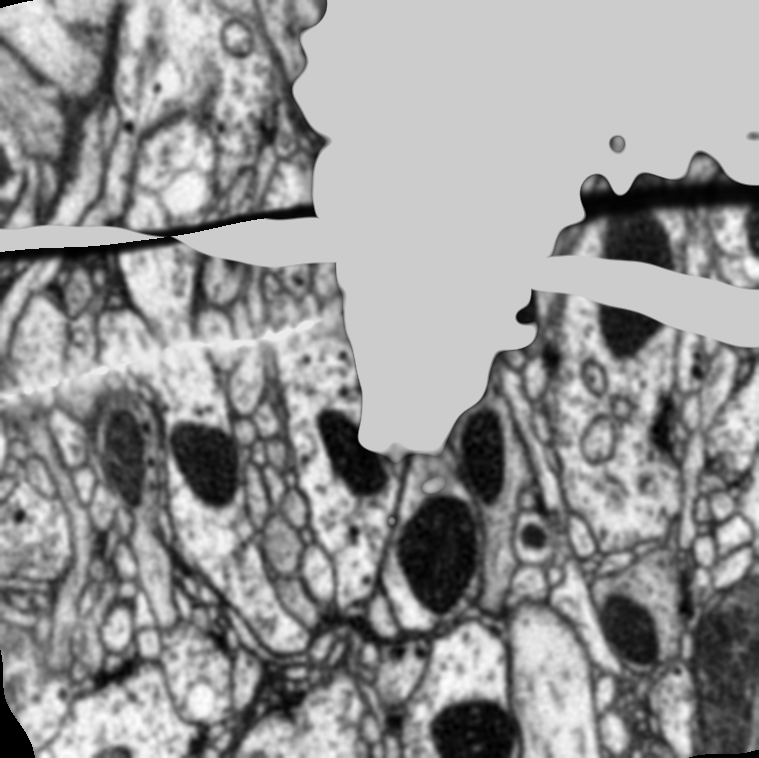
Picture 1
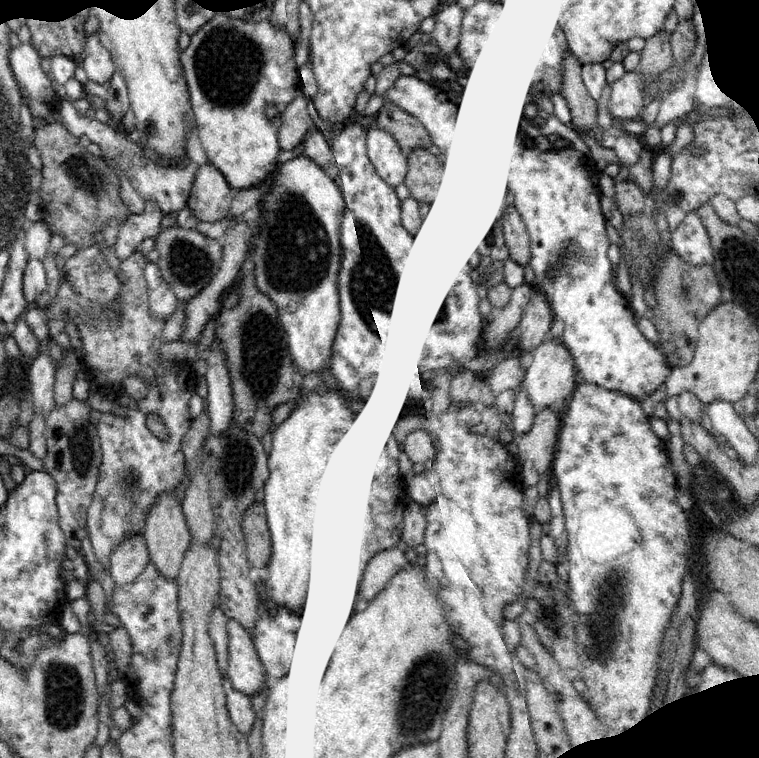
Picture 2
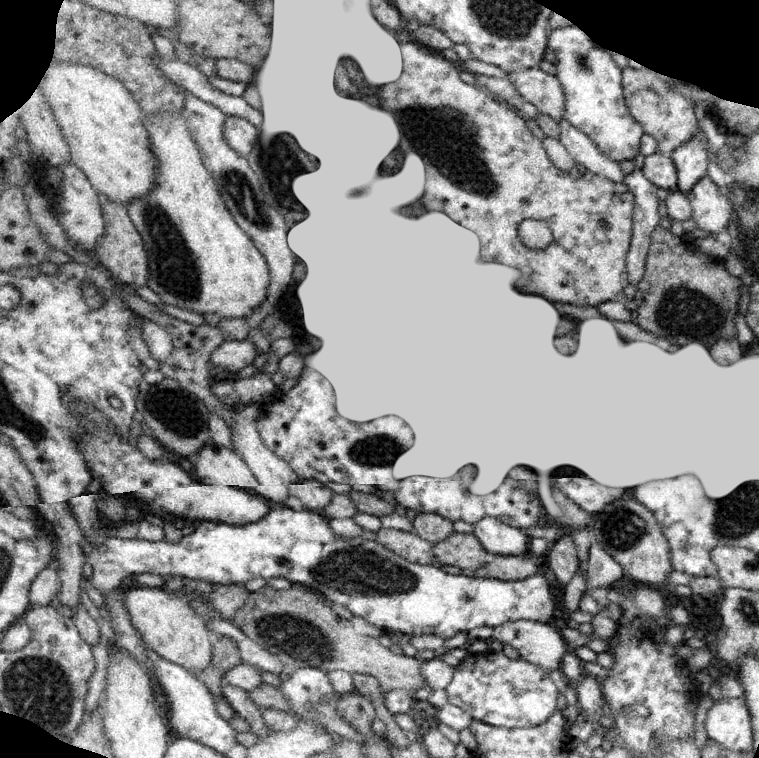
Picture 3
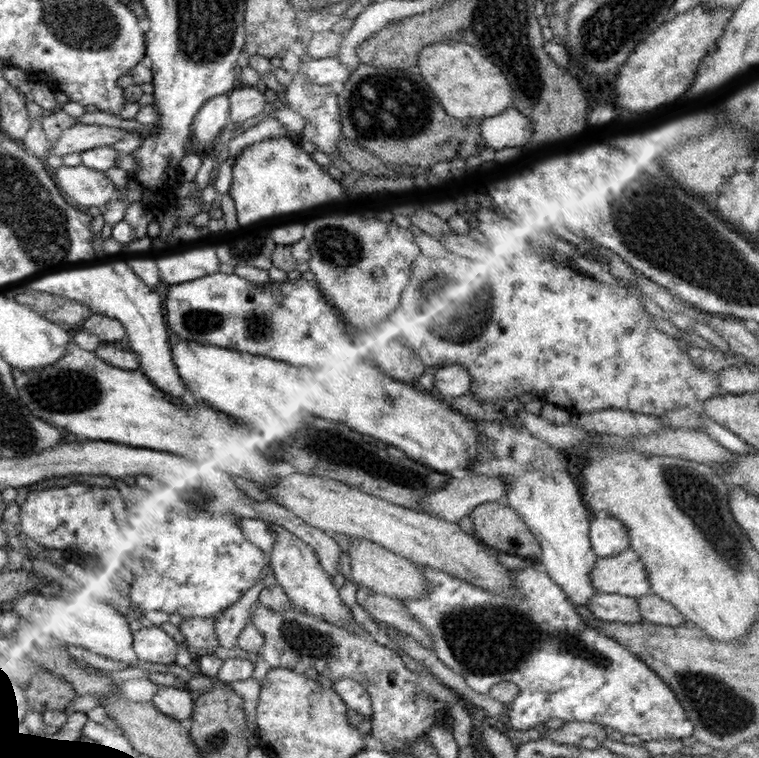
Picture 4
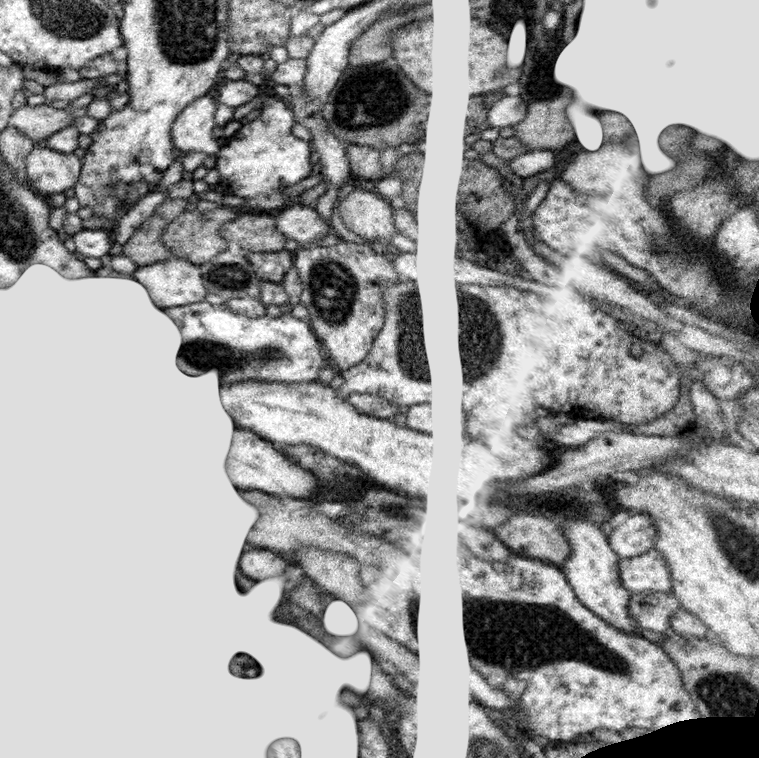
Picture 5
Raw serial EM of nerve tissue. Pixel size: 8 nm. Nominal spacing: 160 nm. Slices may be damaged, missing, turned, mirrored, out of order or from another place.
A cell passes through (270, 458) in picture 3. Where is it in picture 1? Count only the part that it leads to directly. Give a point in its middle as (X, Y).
(248, 385)

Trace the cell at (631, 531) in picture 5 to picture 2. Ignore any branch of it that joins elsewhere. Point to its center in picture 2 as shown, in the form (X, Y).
(276, 650)

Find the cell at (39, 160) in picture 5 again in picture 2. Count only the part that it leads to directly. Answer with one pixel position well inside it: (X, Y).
(447, 18)

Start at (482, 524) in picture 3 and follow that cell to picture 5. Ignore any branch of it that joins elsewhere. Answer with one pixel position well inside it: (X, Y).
(171, 283)

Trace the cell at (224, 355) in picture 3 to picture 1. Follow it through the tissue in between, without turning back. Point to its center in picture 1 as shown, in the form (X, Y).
(329, 275)

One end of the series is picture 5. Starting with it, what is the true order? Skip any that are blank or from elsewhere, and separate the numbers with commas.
5, 4, 2, 1, 3

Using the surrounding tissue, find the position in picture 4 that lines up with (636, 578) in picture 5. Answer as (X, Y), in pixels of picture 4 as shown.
(621, 576)

